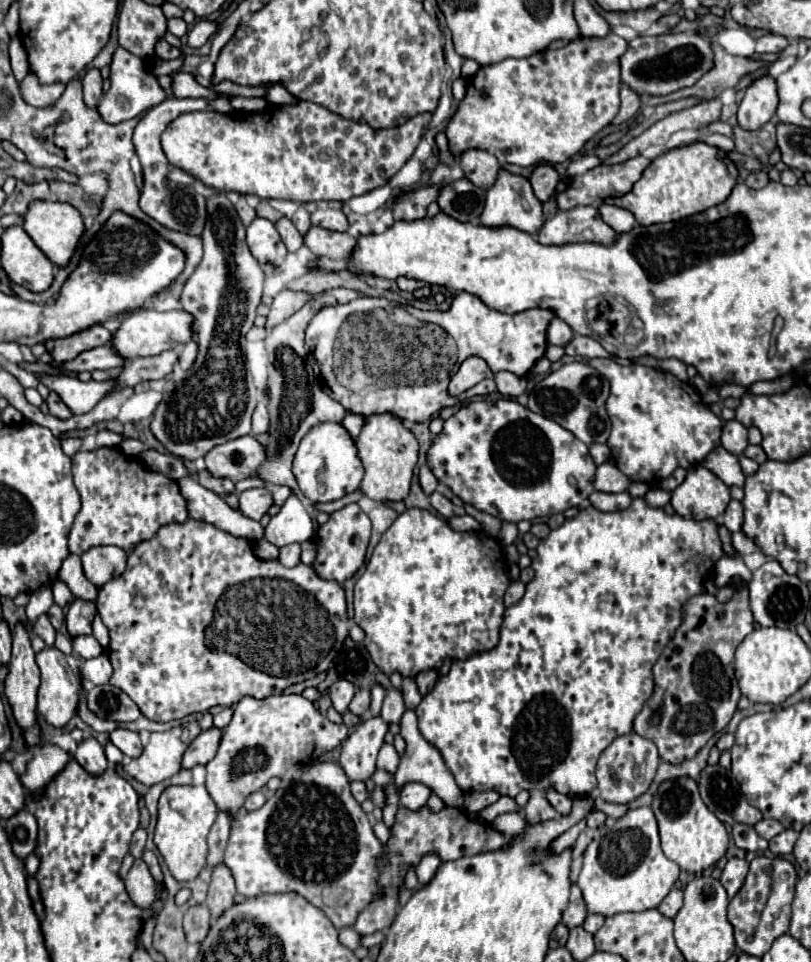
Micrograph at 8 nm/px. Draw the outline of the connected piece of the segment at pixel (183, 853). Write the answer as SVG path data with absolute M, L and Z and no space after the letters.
M171 786L159 798L159 820L155 826L155 846L173 878L187 882L199 876L207 858L207 834L217 818L217 806L205 786Z

